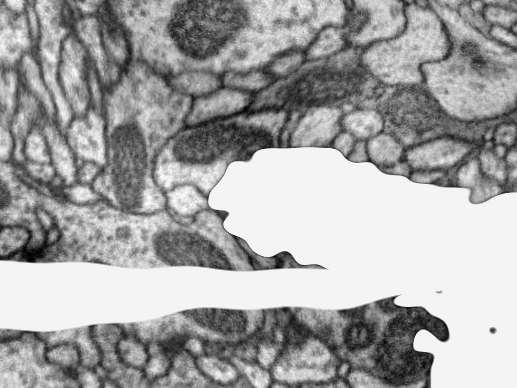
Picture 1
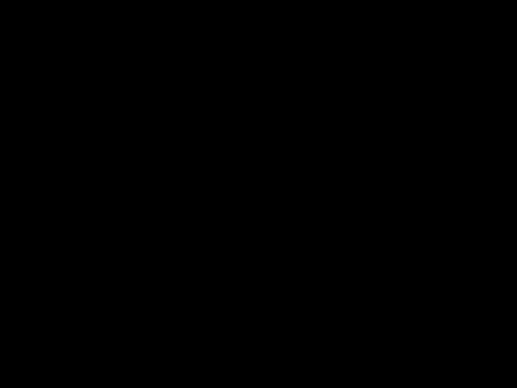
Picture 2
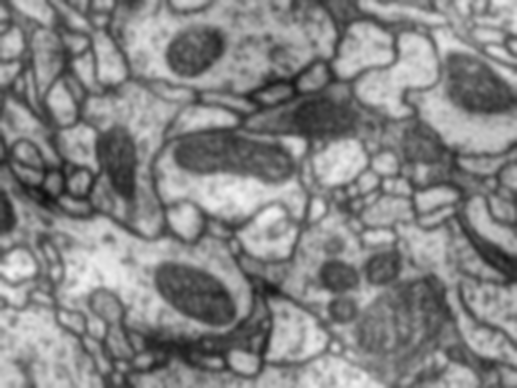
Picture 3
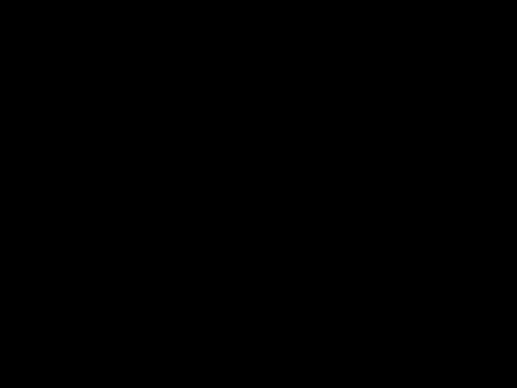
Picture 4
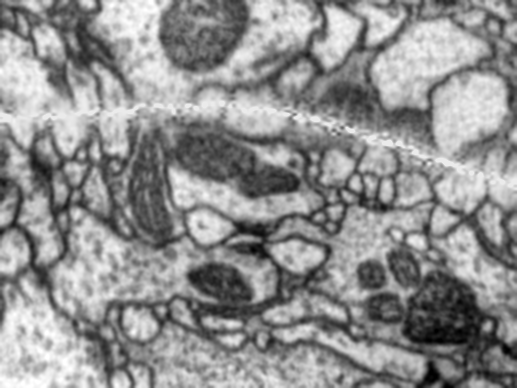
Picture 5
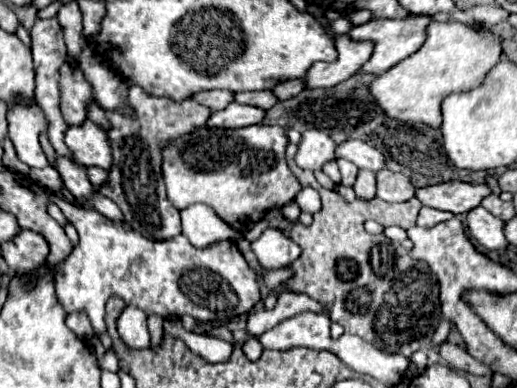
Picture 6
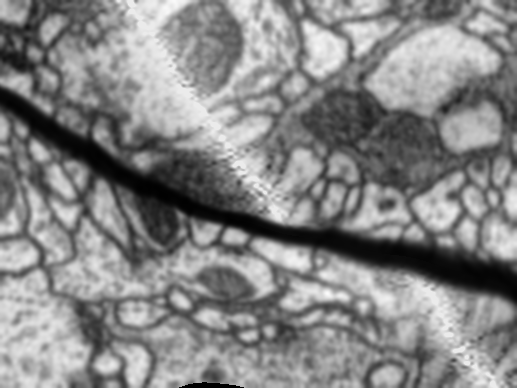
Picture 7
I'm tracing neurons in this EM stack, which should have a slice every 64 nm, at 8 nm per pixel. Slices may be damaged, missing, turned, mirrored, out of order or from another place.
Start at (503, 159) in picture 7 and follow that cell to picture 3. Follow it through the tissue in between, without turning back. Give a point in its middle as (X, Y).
(512, 178)

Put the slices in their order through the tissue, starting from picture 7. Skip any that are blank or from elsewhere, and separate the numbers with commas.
7, 5, 6, 1, 3

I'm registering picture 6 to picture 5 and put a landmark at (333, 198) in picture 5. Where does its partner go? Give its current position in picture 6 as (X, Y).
(306, 179)

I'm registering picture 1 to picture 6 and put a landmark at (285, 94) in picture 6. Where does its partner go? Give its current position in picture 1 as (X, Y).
(293, 65)

